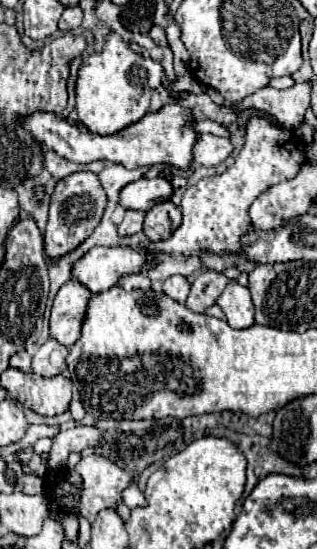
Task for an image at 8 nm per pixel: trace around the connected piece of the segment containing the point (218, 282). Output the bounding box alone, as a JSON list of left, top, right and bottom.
[185,271,229,313]

